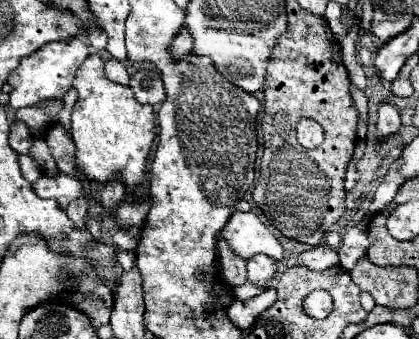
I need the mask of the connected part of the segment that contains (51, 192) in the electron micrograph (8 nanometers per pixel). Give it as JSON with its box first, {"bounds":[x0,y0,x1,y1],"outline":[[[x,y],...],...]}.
{"bounds":[33,174,83,208],"outline":[[[61,174],[57,178],[49,178],[43,176],[41,180],[37,180],[33,184],[33,190],[41,196],[41,198],[55,198],[61,208],[67,208],[67,204],[79,196],[83,196],[81,186],[69,186],[69,176]]]}

